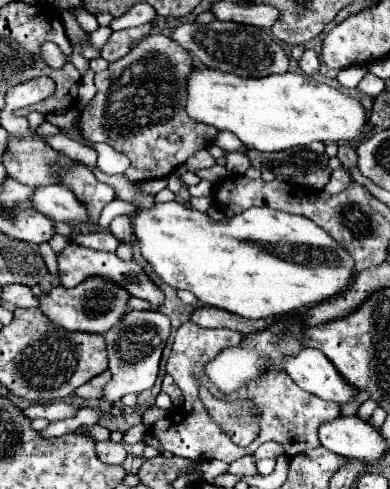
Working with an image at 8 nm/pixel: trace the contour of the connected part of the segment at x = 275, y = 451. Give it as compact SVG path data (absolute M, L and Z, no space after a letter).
M269 441L269 443L263 443L259 449L257 449L257 453L255 453L255 463L257 461L261 461L261 459L267 459L267 457L271 457L271 459L275 459L275 457L279 457L279 455L283 455L283 447L281 445L277 445L275 441Z

